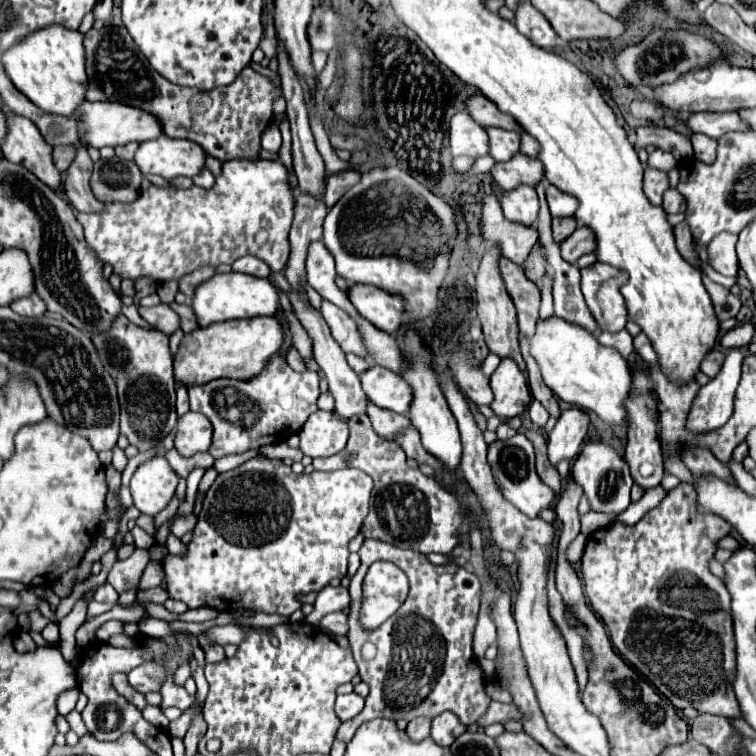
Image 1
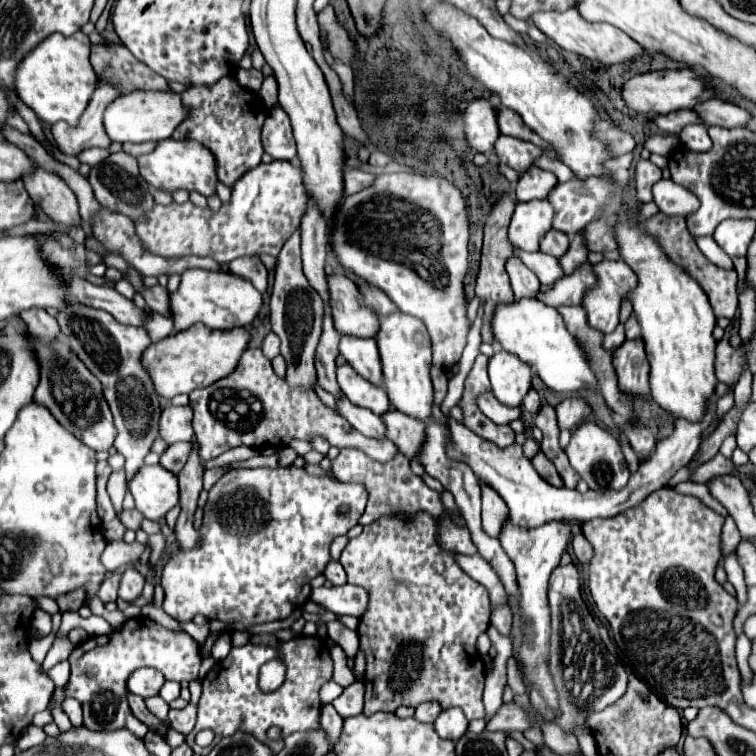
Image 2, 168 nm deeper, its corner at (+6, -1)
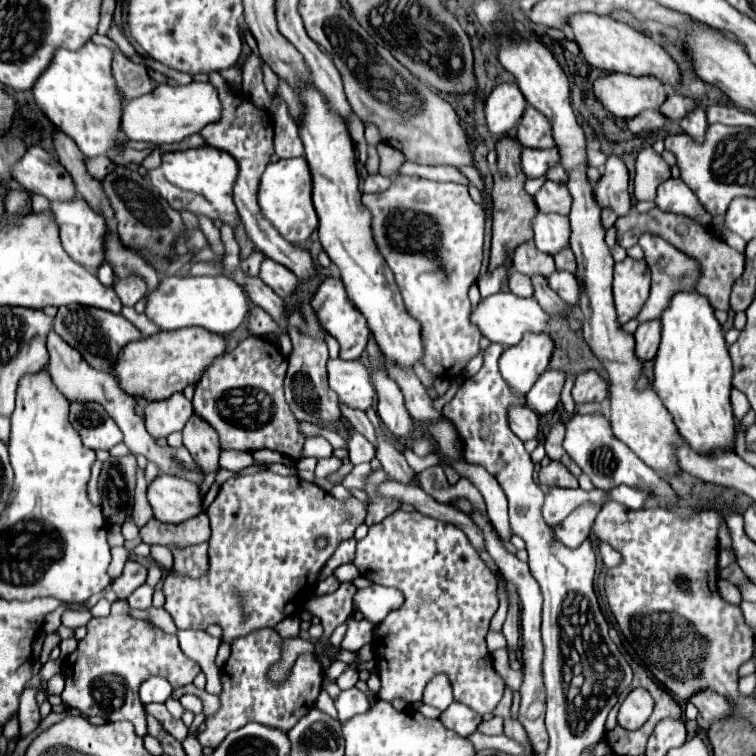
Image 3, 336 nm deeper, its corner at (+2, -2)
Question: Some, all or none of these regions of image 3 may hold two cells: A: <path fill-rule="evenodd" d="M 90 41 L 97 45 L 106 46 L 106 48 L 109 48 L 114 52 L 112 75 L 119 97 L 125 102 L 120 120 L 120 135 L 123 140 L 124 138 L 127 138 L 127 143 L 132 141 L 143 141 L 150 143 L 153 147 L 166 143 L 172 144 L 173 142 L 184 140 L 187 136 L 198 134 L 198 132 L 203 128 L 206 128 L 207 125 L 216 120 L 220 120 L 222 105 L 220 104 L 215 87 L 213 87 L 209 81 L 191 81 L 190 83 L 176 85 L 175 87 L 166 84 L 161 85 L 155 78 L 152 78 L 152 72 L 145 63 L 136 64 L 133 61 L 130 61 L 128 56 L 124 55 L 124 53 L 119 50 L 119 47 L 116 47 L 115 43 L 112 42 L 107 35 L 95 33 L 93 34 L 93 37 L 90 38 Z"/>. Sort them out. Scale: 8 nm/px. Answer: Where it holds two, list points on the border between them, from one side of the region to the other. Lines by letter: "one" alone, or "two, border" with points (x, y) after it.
A: two, border (160, 84), (152, 91), (138, 95), (125, 102)

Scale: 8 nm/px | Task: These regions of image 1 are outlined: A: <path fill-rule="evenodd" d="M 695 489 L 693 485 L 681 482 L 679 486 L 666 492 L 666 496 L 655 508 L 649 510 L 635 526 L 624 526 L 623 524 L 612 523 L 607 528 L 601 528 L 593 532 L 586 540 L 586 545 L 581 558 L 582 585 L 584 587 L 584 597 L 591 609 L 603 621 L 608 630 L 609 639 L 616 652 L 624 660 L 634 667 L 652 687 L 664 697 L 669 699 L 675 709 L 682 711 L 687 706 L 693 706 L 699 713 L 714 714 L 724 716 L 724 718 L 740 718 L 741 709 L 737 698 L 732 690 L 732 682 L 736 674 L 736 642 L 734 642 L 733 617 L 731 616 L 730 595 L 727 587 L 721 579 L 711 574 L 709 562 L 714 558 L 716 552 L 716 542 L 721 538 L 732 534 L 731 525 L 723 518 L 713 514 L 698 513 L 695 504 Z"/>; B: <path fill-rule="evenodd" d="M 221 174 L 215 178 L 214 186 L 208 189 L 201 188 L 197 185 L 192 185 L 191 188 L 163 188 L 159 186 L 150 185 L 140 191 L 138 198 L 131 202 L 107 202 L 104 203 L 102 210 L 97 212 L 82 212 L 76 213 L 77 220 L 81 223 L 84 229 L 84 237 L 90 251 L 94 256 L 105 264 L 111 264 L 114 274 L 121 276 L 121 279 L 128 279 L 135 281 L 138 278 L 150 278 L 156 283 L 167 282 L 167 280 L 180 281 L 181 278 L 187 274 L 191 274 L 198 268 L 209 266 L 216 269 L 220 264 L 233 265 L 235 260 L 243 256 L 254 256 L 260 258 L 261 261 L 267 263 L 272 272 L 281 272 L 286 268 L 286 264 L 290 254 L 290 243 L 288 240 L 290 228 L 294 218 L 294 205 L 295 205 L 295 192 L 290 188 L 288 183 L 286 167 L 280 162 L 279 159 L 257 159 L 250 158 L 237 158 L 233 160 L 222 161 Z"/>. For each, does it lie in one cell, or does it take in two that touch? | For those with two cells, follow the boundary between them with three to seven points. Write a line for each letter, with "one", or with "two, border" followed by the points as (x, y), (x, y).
A: one
B: one

